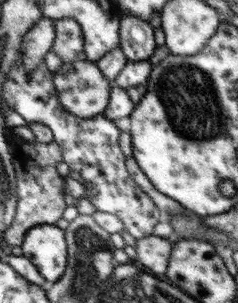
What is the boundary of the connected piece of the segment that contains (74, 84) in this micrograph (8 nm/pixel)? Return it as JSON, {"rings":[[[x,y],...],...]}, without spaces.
{"rings":[[[73,58],[55,71],[55,87],[62,106],[69,113],[87,119],[105,111],[112,84],[94,62]]]}

